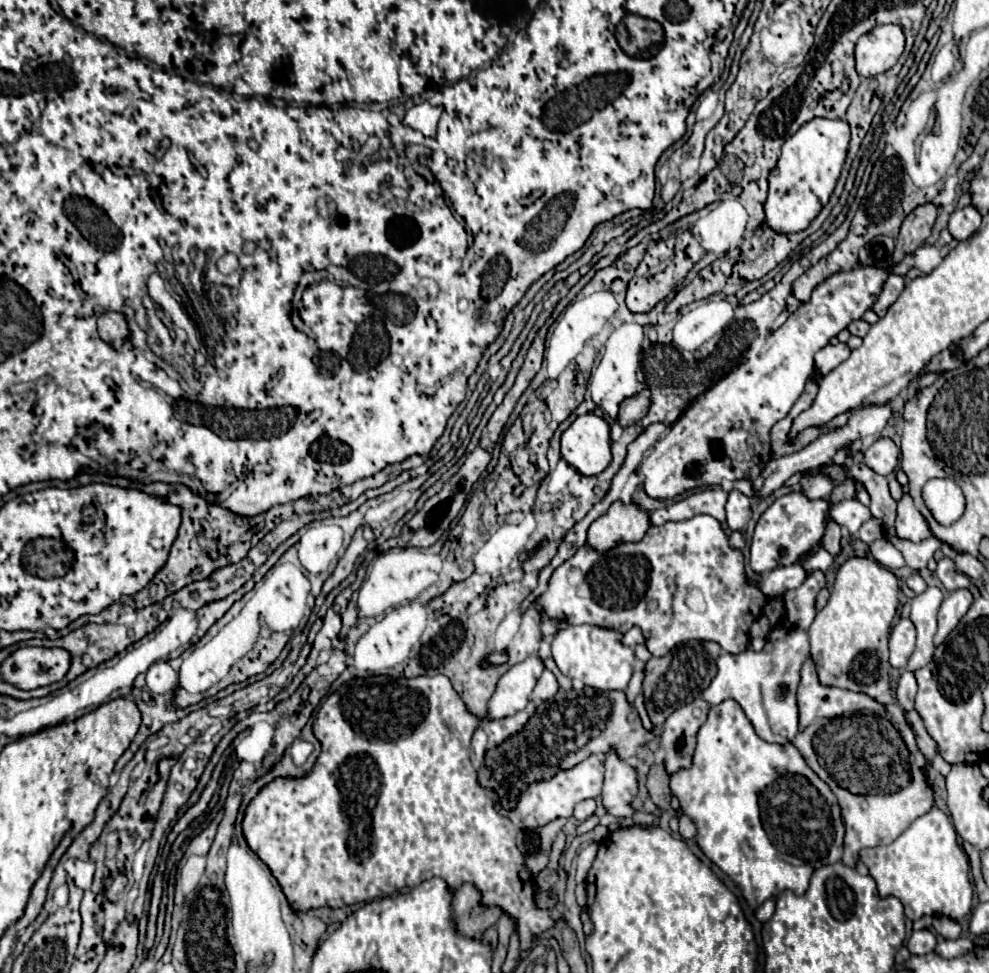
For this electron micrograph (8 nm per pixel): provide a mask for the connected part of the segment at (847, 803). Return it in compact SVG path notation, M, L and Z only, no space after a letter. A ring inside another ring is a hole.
M894 705L894 709L890 709L888 713L888 721L900 731L902 739L906 741L909 750L908 763L910 765L911 780L908 787L896 791L896 793L888 793L888 795L854 795L850 793L848 789L842 789L836 785L836 781L828 775L828 773L822 773L818 771L818 777L834 791L842 807L842 817L844 817L844 827L846 827L846 837L844 837L844 865L848 867L854 867L856 863L856 857L858 857L858 851L864 849L864 847L876 847L876 845L884 845L886 841L884 839L890 839L890 843L900 835L904 833L904 829L908 829L908 825L928 813L928 809L932 809L934 805L934 793L932 793L932 787L924 783L924 755L918 751L916 743L914 743L914 735L912 735L912 729L910 725L906 723L904 719L904 713L900 707Z

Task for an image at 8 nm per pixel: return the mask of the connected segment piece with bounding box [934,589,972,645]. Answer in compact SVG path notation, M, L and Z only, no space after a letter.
M956 589L942 601L938 611L938 633L934 637L934 645L940 645L948 637L948 633L966 615L970 605L972 605L972 593L968 589Z

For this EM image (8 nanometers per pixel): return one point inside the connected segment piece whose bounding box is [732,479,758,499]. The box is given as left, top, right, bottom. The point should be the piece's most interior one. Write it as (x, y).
(744, 486)

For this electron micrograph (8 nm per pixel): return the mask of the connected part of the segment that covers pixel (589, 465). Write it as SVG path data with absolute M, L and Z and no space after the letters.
M594 413L576 417L576 421L562 433L562 457L582 475L602 473L610 455L610 423Z

